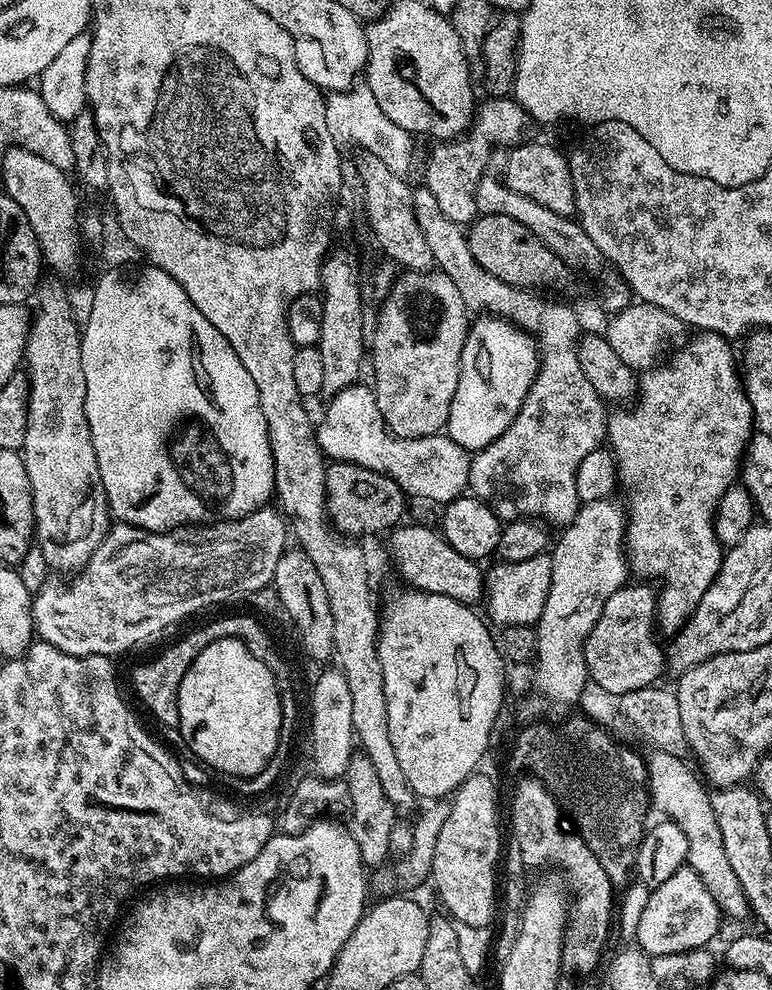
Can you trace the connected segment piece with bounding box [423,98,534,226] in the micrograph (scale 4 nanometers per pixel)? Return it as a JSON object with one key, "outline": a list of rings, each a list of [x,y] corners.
{"outline":[[[492,98],[484,109],[475,113],[467,132],[455,140],[445,140],[435,145],[436,149],[428,156],[428,165],[424,168],[423,183],[434,194],[434,198],[450,218],[450,222],[458,222],[462,226],[471,225],[478,213],[475,206],[476,187],[480,179],[486,175],[487,156],[494,148],[492,136],[516,136],[524,142],[531,141],[534,121],[532,115],[512,98]]]}

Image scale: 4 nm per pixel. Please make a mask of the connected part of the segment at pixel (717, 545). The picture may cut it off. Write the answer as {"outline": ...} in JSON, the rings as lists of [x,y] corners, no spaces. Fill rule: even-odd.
{"outline":[[[697,331],[692,341],[689,339],[683,346],[677,347],[671,355],[667,357],[668,364],[665,362],[657,363],[655,366],[647,369],[638,380],[638,396],[640,392],[640,401],[633,408],[628,408],[625,412],[616,412],[607,417],[606,420],[606,444],[616,460],[616,478],[619,487],[624,488],[624,496],[628,499],[626,503],[626,555],[628,557],[628,567],[637,577],[648,578],[644,576],[661,576],[664,579],[664,585],[658,588],[656,597],[656,618],[661,629],[664,628],[669,634],[675,634],[684,627],[685,620],[691,616],[696,608],[696,603],[706,594],[706,590],[714,582],[714,578],[720,572],[720,564],[724,560],[725,549],[716,537],[716,507],[726,494],[726,490],[731,484],[737,483],[738,477],[742,472],[742,461],[749,440],[754,435],[754,425],[752,422],[752,407],[748,401],[748,396],[744,393],[742,387],[742,376],[738,371],[738,360],[732,357],[732,348],[727,339],[719,336],[716,332]]]}

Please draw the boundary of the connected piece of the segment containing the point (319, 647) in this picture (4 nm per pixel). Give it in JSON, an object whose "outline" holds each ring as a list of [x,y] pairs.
{"outline":[[[286,550],[278,558],[278,570],[274,581],[276,596],[282,607],[288,611],[296,632],[300,635],[300,644],[312,660],[324,660],[333,655],[334,618],[330,615],[330,598],[326,598],[326,589],[322,587],[322,577],[314,570],[314,562],[306,558],[299,550]]]}

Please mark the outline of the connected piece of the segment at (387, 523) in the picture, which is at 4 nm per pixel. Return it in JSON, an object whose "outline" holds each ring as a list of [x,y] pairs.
{"outline":[[[345,460],[329,463],[326,467],[326,490],[328,519],[337,532],[342,532],[349,538],[372,536],[375,532],[387,533],[405,519],[406,495],[399,488],[398,482],[366,466],[358,466]]]}

